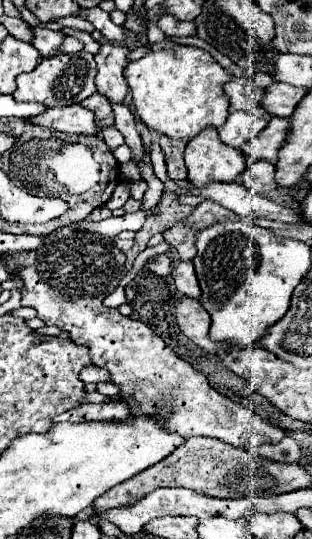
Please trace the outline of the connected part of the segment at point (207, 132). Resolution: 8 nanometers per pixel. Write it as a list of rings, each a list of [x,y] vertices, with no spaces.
[[[206,127],[188,141],[184,161],[194,187],[210,181],[234,181],[246,167],[246,155],[240,149],[228,147],[218,137],[216,127]]]

